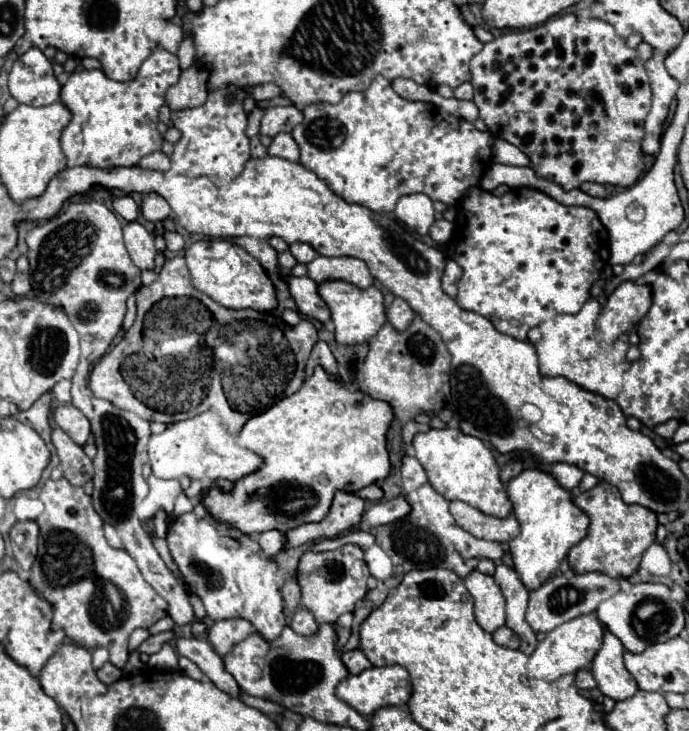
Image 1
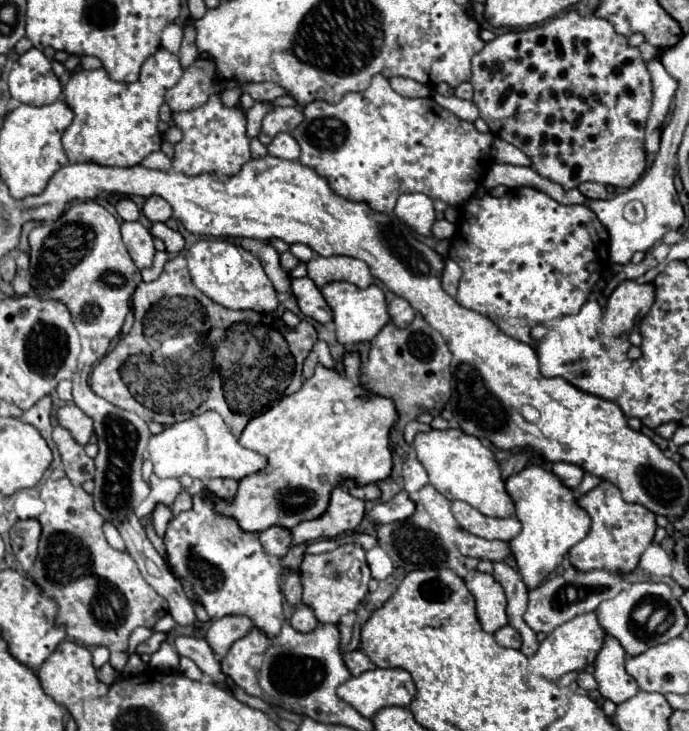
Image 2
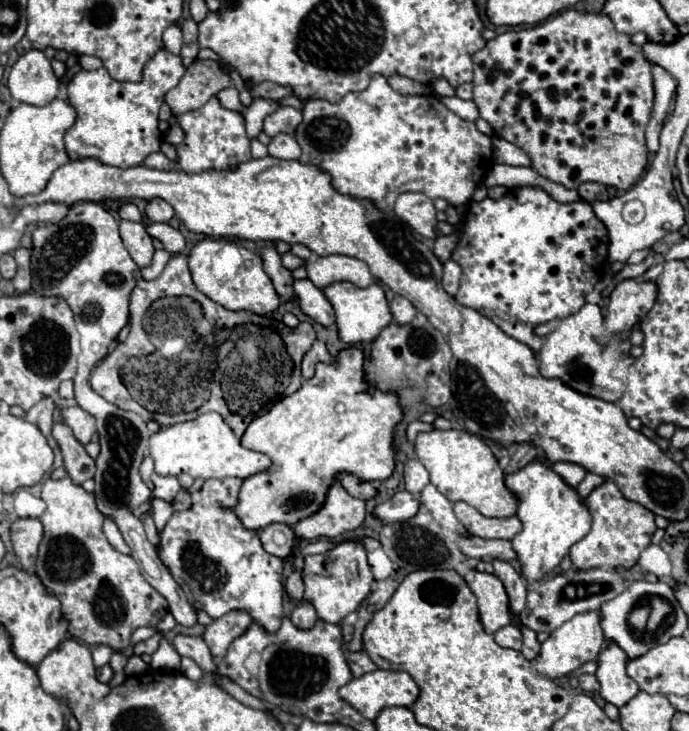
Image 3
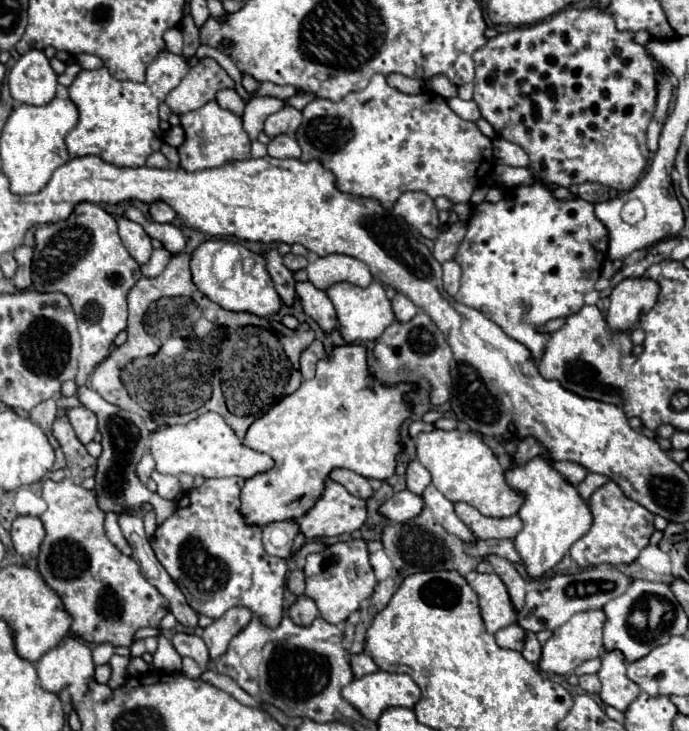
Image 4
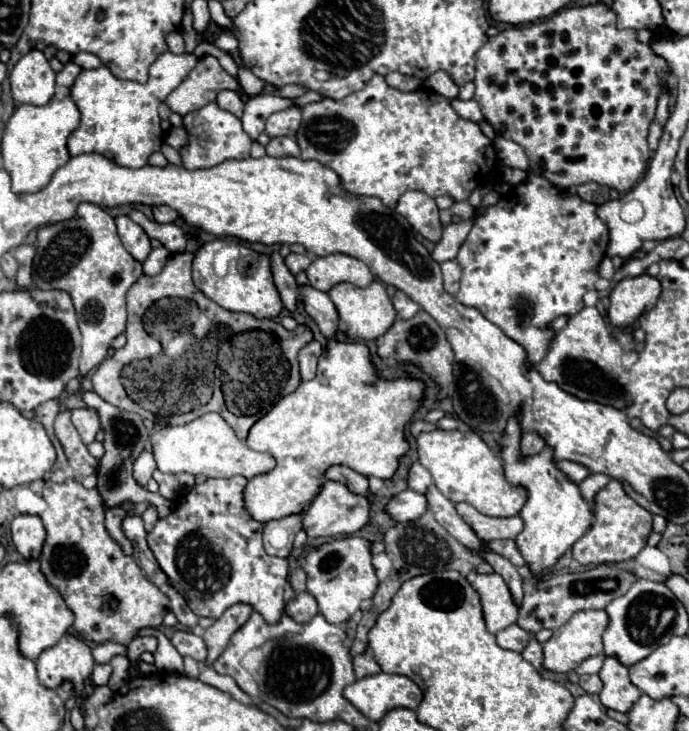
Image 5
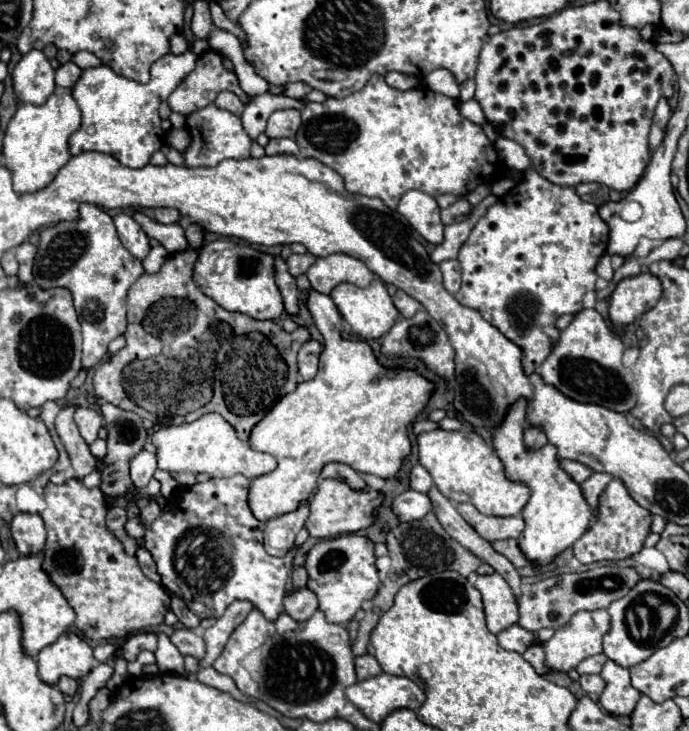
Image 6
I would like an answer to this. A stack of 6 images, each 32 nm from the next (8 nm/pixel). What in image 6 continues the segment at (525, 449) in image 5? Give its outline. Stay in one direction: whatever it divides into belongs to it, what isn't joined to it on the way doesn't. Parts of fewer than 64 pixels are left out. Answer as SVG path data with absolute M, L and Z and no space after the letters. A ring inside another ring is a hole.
M528 426L526 428L526 432L524 432L524 444L528 448L540 448L546 442L548 442L548 438L546 438L546 434L544 434L542 428L538 428L538 426Z

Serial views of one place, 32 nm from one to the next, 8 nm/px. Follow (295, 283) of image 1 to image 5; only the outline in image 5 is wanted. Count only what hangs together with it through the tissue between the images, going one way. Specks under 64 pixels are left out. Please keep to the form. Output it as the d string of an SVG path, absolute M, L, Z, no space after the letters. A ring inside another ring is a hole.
M312 286L300 288L300 294L304 298L306 312L318 324L328 344L324 354L320 356L316 378L308 382L300 382L300 386L292 394L284 396L266 416L262 416L250 428L250 434L246 438L246 444L252 450L268 452L276 458L276 468L262 476L252 478L244 494L248 512L252 514L254 520L262 524L304 510L316 496L324 470L332 464L344 464L364 476L376 476L382 480L392 478L394 472L398 470L400 458L410 450L408 440L404 436L404 428L422 406L424 390L426 390L426 384L420 378L396 378L396 380L380 378L380 372L374 366L370 350L364 342L338 342L336 334L338 334L340 316L330 296Z

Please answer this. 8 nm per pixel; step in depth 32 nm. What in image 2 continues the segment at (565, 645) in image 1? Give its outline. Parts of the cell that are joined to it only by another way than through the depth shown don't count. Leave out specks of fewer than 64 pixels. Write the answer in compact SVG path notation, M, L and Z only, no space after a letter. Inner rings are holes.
M596 612L580 614L548 634L548 638L540 644L538 652L528 660L528 668L532 674L542 676L546 680L558 680L560 676L564 676L568 672L582 670L586 664L592 664L596 660L600 648L604 646L604 636L606 634L598 622Z

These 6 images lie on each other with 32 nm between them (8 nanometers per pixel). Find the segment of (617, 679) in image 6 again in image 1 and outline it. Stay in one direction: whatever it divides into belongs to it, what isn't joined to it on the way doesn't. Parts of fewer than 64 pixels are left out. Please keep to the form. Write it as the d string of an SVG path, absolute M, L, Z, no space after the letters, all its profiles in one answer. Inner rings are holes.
M608 630L604 632L604 644L592 662L592 674L598 682L598 690L614 702L626 700L638 692L636 680L624 666L624 646Z

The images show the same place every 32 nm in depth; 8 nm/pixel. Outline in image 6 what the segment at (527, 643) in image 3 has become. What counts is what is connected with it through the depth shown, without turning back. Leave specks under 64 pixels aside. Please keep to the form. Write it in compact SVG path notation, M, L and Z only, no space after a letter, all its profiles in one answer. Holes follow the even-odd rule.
M532 646L532 648L528 648L522 656L524 656L526 662L532 664L532 668L534 668L540 676L552 672L552 670L544 664L544 648L542 648L542 646Z

